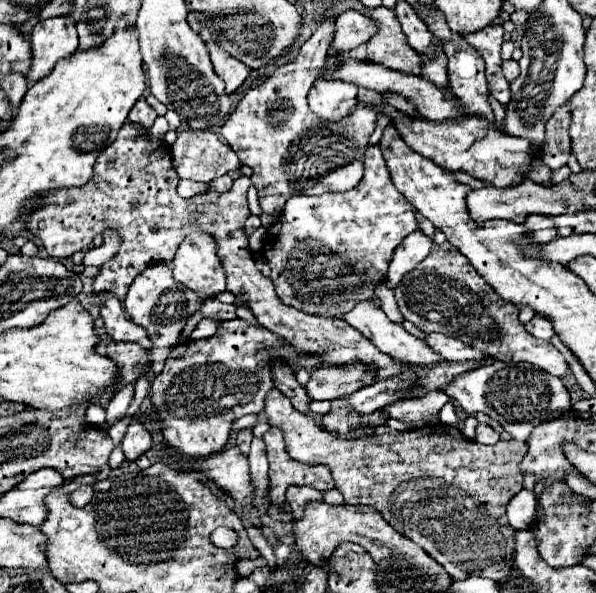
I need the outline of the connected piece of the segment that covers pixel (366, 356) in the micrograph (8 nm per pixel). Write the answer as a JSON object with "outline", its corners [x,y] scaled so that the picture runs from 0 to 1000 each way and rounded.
{"outline":[[[208,209],[193,239],[166,260],[156,300],[143,314],[116,320],[82,320],[82,327],[69,327],[65,351],[59,351],[42,374],[42,388],[72,408],[72,418],[86,435],[99,438],[119,435],[126,425],[146,418],[156,401],[163,395],[173,395],[180,384],[200,391],[203,418],[183,442],[168,450],[168,462],[156,476],[159,496],[186,492],[200,506],[210,503],[227,465],[233,465],[247,449],[287,442],[300,411],[320,391],[320,384],[337,384],[361,401],[364,432],[381,462],[381,489],[414,513],[438,550],[445,550],[458,563],[475,567],[502,590],[535,597],[542,614],[559,617],[599,607],[633,621],[629,641],[646,641],[676,627],[696,627],[700,654],[693,654],[693,668],[710,668],[723,658],[743,658],[770,631],[817,614],[817,607],[747,610],[727,621],[669,614],[656,600],[636,594],[606,560],[589,553],[579,540],[518,533],[505,523],[478,516],[465,503],[458,476],[428,452],[424,428],[408,391],[408,374],[421,361],[414,351],[414,320],[421,314],[421,304],[404,297],[391,307],[391,317],[384,324],[344,324],[324,334],[304,334],[297,327],[300,297],[290,287],[284,246],[273,236],[253,239],[247,226],[250,219],[233,209]]]}

